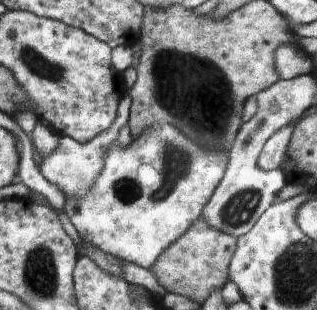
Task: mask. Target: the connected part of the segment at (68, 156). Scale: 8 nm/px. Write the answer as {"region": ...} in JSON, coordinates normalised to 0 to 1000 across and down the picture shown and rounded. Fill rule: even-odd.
{"region":[[[397,300],[379,329],[372,371],[363,397],[347,416],[325,423],[309,442],[284,458],[252,461],[215,439],[192,439],[186,465],[145,513],[132,510],[123,555],[151,577],[158,590],[174,590],[177,603],[202,623],[205,642],[249,639],[252,645],[287,623],[287,603],[312,574],[315,555],[325,548],[328,510],[344,474],[366,458],[372,423],[407,394],[407,352],[413,342],[413,313]]]}

